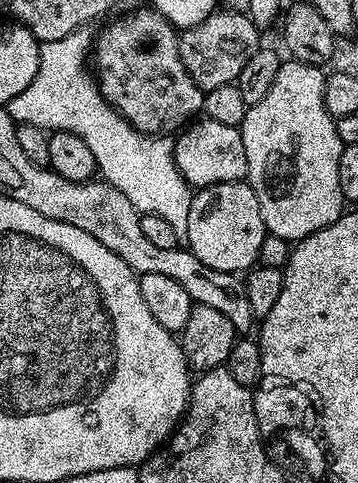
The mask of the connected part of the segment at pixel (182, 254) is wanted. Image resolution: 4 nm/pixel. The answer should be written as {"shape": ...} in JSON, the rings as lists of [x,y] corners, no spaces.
{"shape":[[[91,179],[85,182],[86,189],[86,213],[62,213],[61,221],[72,223],[72,227],[80,227],[80,231],[88,231],[108,251],[116,251],[120,259],[128,263],[128,267],[135,273],[141,275],[168,275],[188,291],[191,301],[196,305],[213,307],[220,311],[220,315],[228,315],[228,319],[234,324],[235,334],[250,335],[255,332],[256,318],[252,306],[248,304],[248,291],[246,282],[239,274],[228,271],[216,271],[216,267],[208,267],[208,263],[200,263],[196,255],[189,248],[179,247],[169,249],[168,247],[156,247],[156,243],[150,242],[140,231],[140,214],[132,203],[116,187],[112,187],[101,179]]]}

